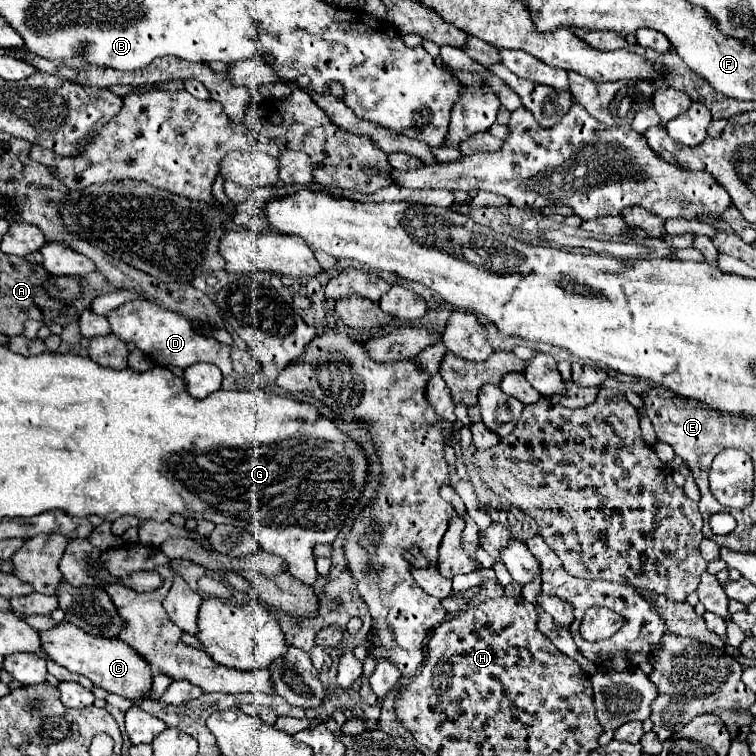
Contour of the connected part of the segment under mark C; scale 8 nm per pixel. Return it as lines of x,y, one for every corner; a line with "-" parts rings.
61,622
57,628
41,632
43,650
49,654
49,658
61,666
65,666
71,672
87,676
95,686
107,690
109,694
123,696
127,700
139,702
145,700
151,694
153,686
153,672
151,666
137,650
133,650
123,640
107,640
97,638
91,634
85,634
81,628

